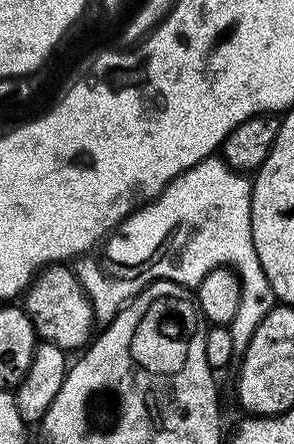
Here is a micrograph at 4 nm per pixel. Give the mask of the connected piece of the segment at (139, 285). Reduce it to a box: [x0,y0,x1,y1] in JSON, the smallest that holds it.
[78,154,277,324]

